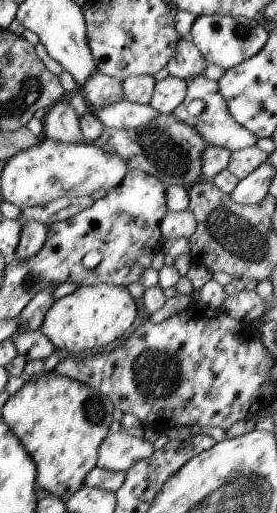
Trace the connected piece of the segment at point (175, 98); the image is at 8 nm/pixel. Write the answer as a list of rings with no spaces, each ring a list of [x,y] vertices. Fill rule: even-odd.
[[[168,75],[155,82],[149,101],[150,107],[153,107],[160,114],[170,114],[185,98],[186,88],[183,79]]]

